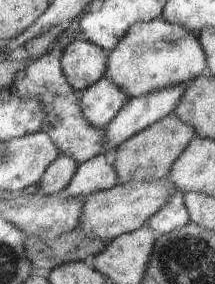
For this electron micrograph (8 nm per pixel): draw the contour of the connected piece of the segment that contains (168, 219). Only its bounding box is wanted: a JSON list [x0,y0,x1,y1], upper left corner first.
[147,193,191,235]

